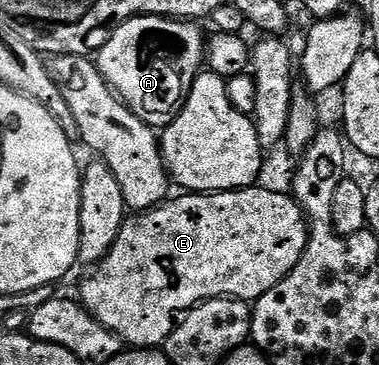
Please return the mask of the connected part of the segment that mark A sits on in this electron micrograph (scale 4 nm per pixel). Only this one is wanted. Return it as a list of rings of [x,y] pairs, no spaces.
[[[133,16],[117,25],[103,39],[102,48],[96,53],[96,63],[107,84],[114,89],[122,103],[129,106],[149,128],[161,130],[171,124],[186,102],[195,78],[203,71],[206,59],[207,37],[202,36],[199,25],[193,20],[179,20],[168,16]]]

